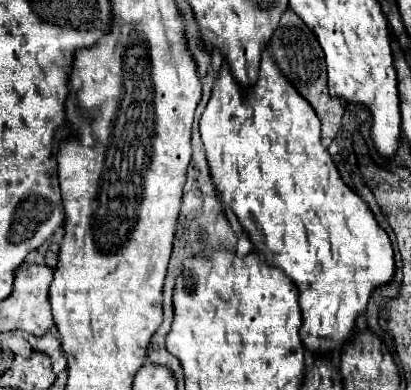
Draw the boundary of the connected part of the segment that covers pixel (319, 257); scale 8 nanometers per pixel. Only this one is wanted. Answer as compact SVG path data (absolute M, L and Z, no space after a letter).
M265 46L257 82L249 88L239 88L227 60L223 60L199 130L221 202L233 210L239 224L251 234L261 256L265 256L271 266L281 268L299 288L303 344L311 352L335 350L351 338L355 318L365 310L371 292L393 278L395 260L387 232L377 224L363 198L343 182L331 154L321 144L319 116L307 106L305 98L295 94L291 82L285 82Z

